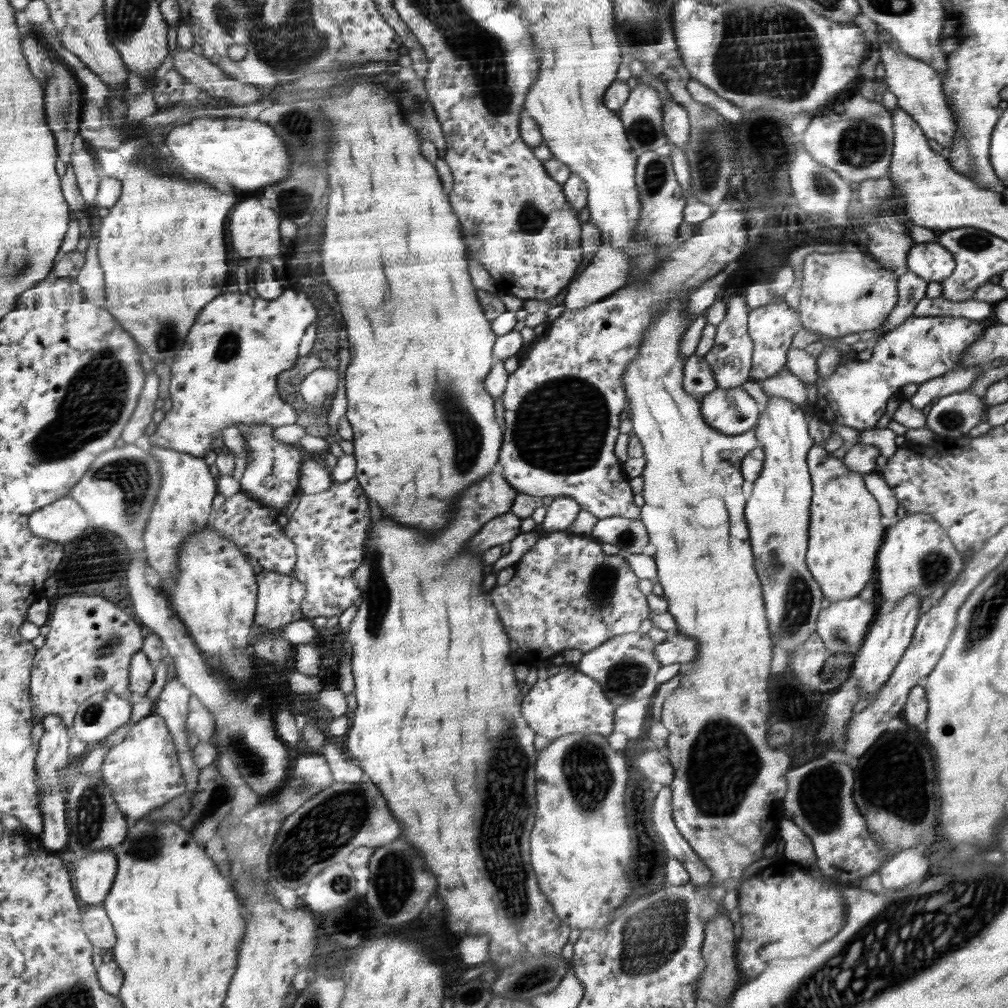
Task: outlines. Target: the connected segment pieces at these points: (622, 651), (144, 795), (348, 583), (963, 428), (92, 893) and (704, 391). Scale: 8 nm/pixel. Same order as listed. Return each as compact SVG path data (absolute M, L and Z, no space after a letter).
M631 632L614 636L594 650L583 653L582 660L579 660L576 667L582 674L600 683L606 698L624 699L642 686L648 674L652 674L652 678L654 678L654 674L661 667L659 661L655 659L655 646L655 641L646 633Z
M155 710L135 723L128 738L106 755L102 773L114 790L116 802L131 822L145 818L155 808L188 792L187 778L180 764L179 746L167 720Z
M352 477L342 484L333 482L328 490L318 494L302 494L300 503L290 519L284 519L288 524L285 535L290 537L298 550L298 562L295 566L295 578L302 581L307 588L307 596L301 604L304 617L313 620L316 617L340 616L354 601L361 596L361 588L355 580L355 571L364 560L364 543L369 538L372 527L367 494L362 486Z
M970 390L953 392L939 398L926 417L926 427L940 437L958 438L968 435L982 421L982 398Z
M115 849L96 850L74 865L80 898L89 906L104 905L114 888L119 866Z
M693 354L683 368L683 388L696 400L701 400L717 387L710 365L704 356Z

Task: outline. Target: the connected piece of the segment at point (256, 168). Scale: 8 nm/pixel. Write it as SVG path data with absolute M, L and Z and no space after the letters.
M204 117L191 123L176 123L168 138L168 147L174 160L184 164L190 174L200 178L220 178L226 176L228 182L242 190L256 190L264 184L274 184L284 180L292 169L284 141L271 125L259 120L235 117Z

